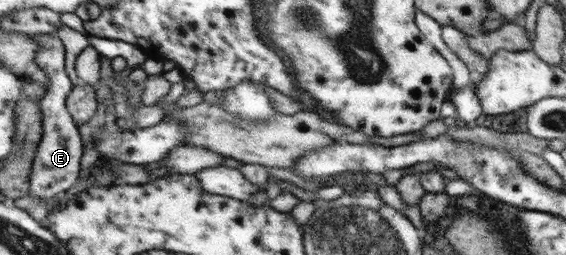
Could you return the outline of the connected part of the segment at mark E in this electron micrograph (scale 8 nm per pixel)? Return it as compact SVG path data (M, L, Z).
M38 34L32 35L32 37L41 45L35 63L37 67L42 67L48 73L50 86L41 101L45 117L43 120L43 141L39 144L39 151L33 163L29 195L38 198L38 200L46 201L56 197L62 191L68 195L74 192L76 183L82 176L81 163L85 147L79 126L67 107L67 98L73 91L73 83L66 72L67 49L64 42L55 34Z

